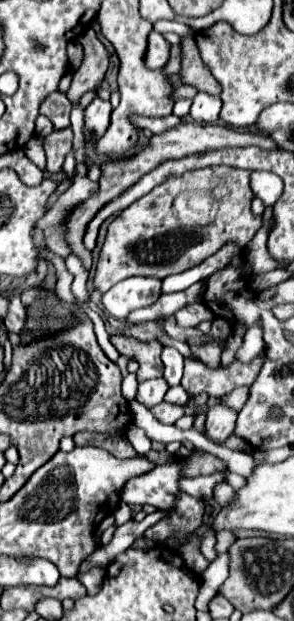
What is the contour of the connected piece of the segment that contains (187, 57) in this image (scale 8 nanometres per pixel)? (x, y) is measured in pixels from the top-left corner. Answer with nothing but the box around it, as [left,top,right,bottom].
[181,38,221,96]

